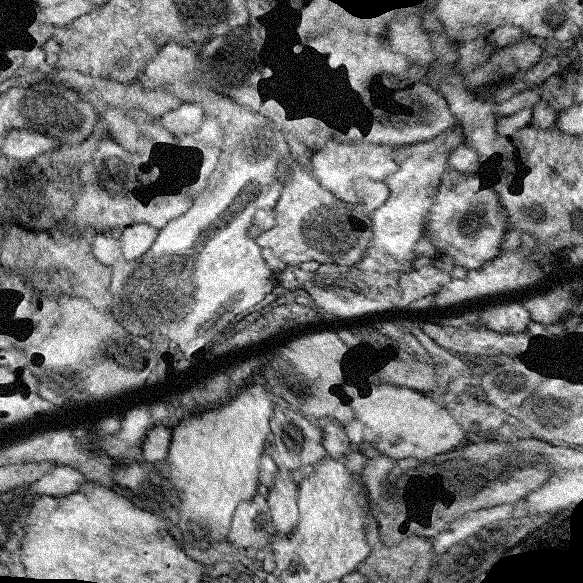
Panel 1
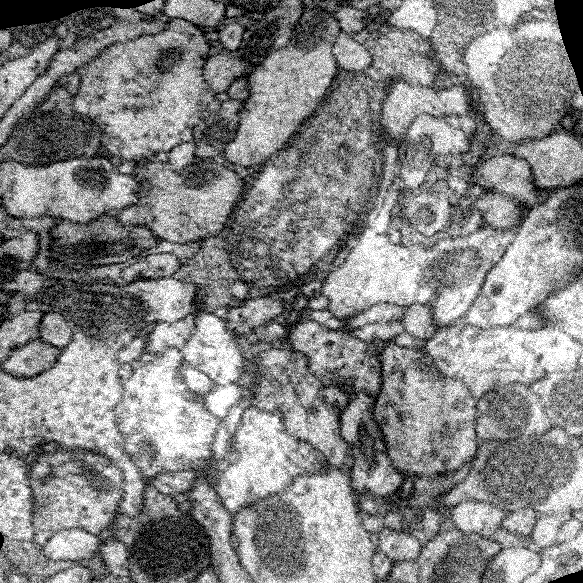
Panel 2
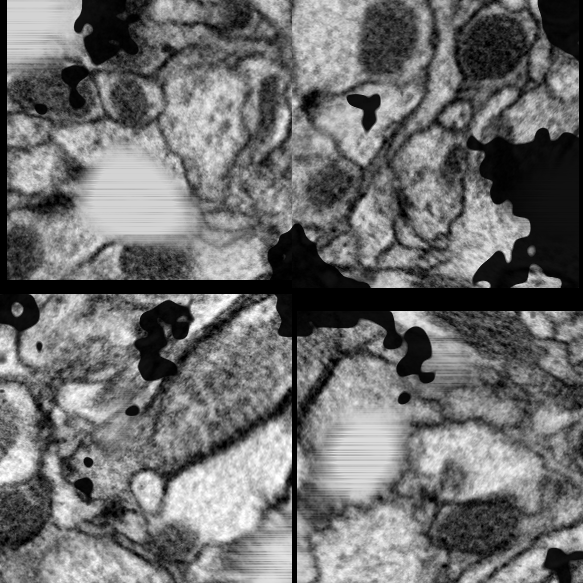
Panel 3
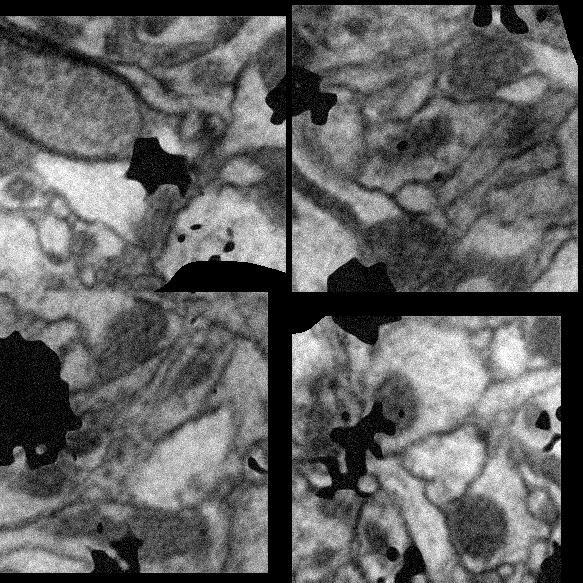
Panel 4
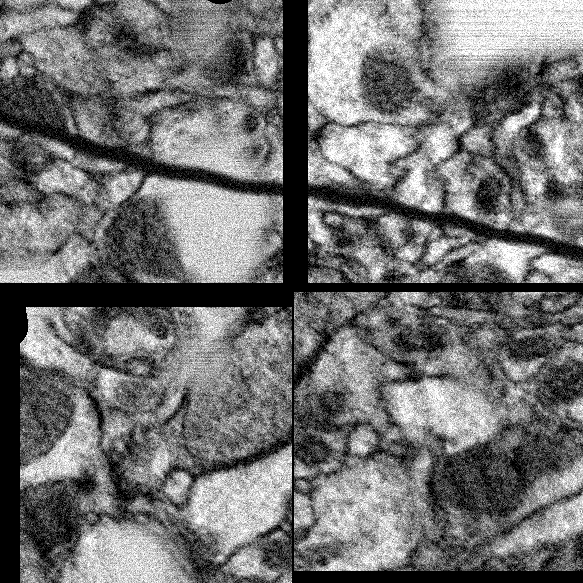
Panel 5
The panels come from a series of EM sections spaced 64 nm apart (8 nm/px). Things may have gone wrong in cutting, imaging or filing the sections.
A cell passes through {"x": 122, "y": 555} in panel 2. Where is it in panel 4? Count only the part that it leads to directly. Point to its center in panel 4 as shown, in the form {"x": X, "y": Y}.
{"x": 296, "y": 486}

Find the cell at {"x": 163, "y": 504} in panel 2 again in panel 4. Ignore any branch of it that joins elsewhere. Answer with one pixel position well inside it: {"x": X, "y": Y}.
{"x": 320, "y": 432}

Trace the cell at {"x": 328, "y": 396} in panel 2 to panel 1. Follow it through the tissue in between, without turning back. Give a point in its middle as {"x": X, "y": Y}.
{"x": 265, "y": 220}

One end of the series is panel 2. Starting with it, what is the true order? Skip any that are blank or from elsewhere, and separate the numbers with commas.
2, 3, 5, 4, 1

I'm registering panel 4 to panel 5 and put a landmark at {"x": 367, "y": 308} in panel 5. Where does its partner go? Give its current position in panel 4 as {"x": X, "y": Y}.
{"x": 218, "y": 326}

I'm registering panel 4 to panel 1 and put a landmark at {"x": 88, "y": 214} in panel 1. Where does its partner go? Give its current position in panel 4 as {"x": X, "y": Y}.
{"x": 459, "y": 159}

